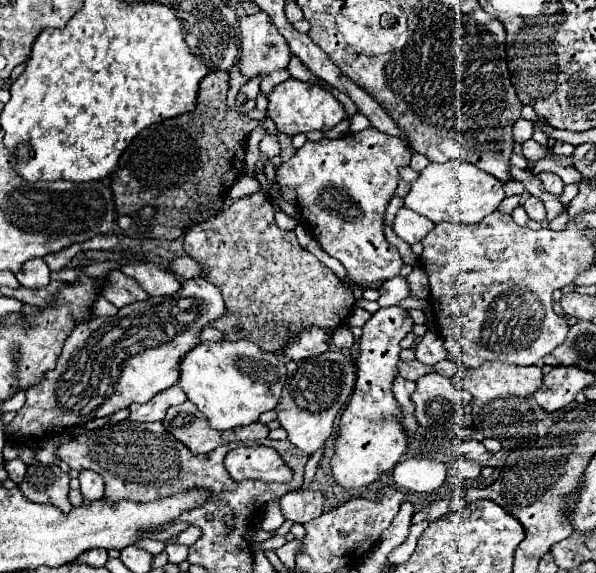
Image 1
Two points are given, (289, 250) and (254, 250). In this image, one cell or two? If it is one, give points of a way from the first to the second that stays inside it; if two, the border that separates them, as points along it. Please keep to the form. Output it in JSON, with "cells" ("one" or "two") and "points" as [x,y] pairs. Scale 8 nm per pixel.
{"cells":"one","points":[[279,267],[255,261]]}

